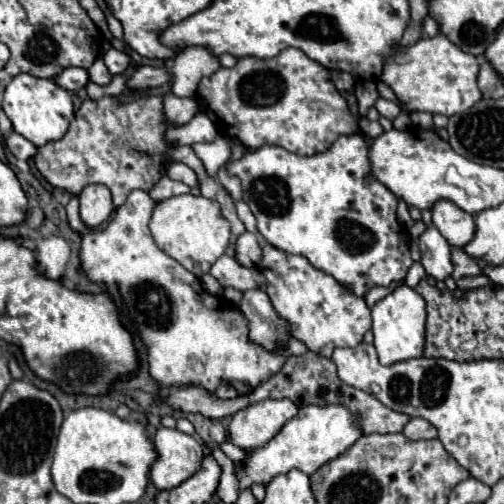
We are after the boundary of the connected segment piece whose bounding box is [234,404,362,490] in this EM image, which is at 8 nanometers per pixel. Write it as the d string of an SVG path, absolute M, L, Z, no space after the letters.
M340 404L330 406L304 406L300 412L290 418L282 430L264 446L246 450L246 460L234 462L234 470L240 482L240 490L250 488L252 484L268 484L274 476L286 474L288 470L296 468L304 474L314 474L322 464L334 460L342 452L346 452L358 438L362 436L356 414Z

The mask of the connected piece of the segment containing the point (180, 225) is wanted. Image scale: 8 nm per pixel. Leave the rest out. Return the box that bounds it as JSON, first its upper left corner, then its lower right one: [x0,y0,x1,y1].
[150,194,230,278]

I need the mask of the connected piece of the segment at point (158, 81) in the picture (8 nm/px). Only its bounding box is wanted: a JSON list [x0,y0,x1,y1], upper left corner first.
[126,66,170,92]

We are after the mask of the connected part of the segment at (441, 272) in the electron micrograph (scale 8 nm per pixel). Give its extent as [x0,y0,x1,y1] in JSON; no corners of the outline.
[420,226,452,280]

